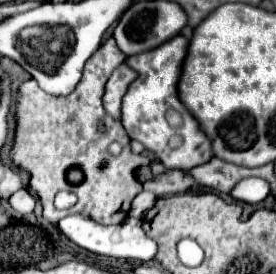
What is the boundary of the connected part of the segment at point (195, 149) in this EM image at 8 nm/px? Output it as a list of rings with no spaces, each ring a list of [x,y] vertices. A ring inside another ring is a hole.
[[[177,35],[153,51],[125,59],[127,65],[137,71],[137,79],[129,85],[123,97],[123,127],[131,139],[143,143],[147,151],[157,153],[161,163],[169,169],[193,169],[213,157],[209,139],[177,97],[177,81],[187,45],[189,41],[183,35]]]

